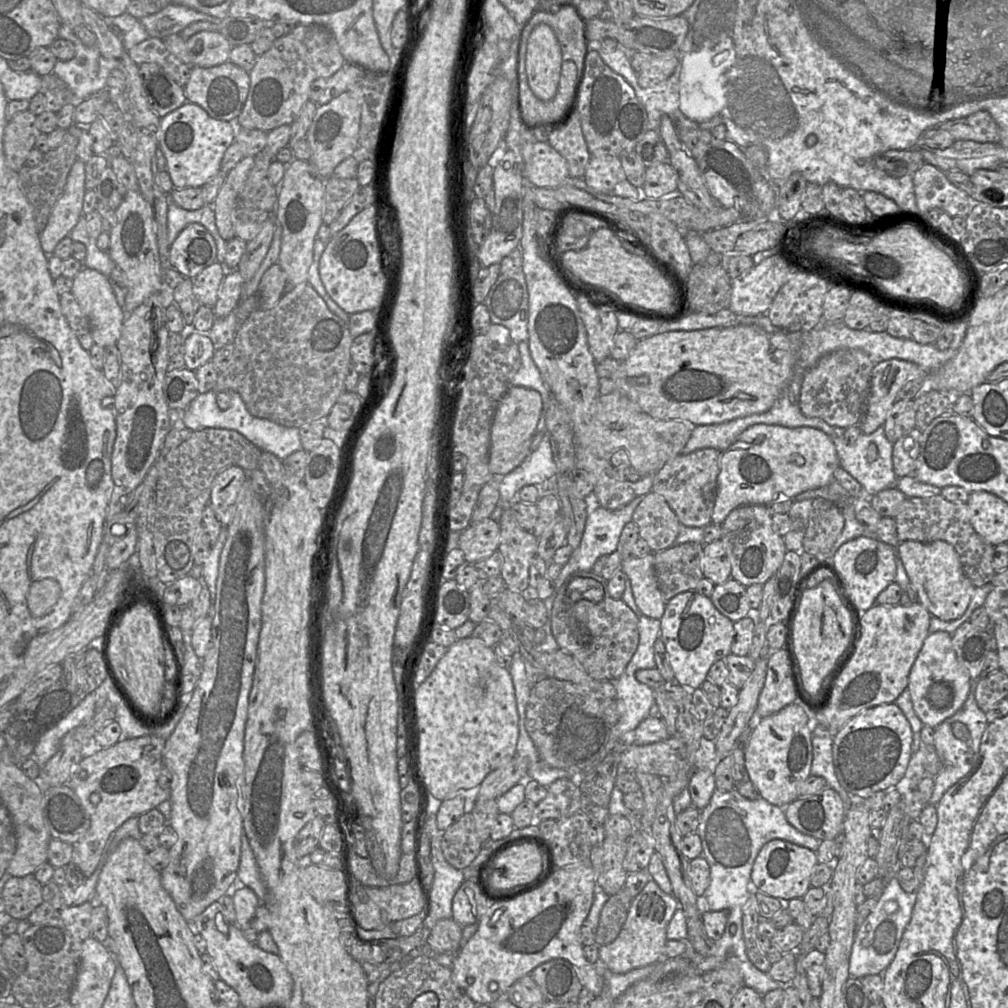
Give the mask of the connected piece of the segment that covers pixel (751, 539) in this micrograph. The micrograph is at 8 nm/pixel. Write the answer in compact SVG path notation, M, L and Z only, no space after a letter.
M762 504L743 505L730 512L721 524L723 543L731 564L731 578L744 586L763 585L783 563L787 552L783 537L773 529L772 513Z

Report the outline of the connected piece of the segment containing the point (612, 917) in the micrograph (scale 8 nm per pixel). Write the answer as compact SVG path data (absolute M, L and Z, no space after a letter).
M618 894L609 896L600 913L595 944L600 947L613 942L618 937L631 902L632 899L628 903L624 903Z

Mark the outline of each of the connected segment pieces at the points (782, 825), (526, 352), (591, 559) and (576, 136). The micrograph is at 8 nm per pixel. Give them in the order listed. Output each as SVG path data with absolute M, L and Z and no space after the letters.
M716 789L709 804L700 810L699 824L695 832L702 842L701 856L708 862L710 867L710 885L700 897L701 914L705 911L726 912L730 924L730 934L733 935L731 955L736 958L736 964L742 974L745 986L752 988L761 995L776 990L784 990L790 984L782 984L773 980L767 973L758 970L749 960L742 934L743 907L754 892L751 881L751 871L754 861L761 848L771 840L781 839L816 851L821 840L806 835L794 828L786 819L784 807L773 805L763 798L756 800L746 799L737 791L725 792Z
M519 342L518 348L521 357L521 367L512 379L512 386L515 385L536 390L541 394L545 405L548 404L548 400L553 395L531 357L529 342Z
M637 497L628 505L613 511L607 510L598 505L592 505L592 508L586 518L585 530L579 547L574 549L569 561L561 567L558 577L554 580L555 594L560 589L562 583L571 574L577 571L591 572L595 562L601 556L609 555L617 551L621 532L624 526L631 521L633 512L641 499L642 497Z
M578 109L567 125L549 131L547 142L565 159L570 177L584 177L591 154L583 136Z

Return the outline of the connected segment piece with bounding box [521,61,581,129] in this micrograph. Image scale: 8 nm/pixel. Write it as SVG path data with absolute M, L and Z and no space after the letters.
M563 61L556 96L545 107L521 103L525 119L534 128L554 127L565 123L573 114L579 93L581 77L573 61Z

